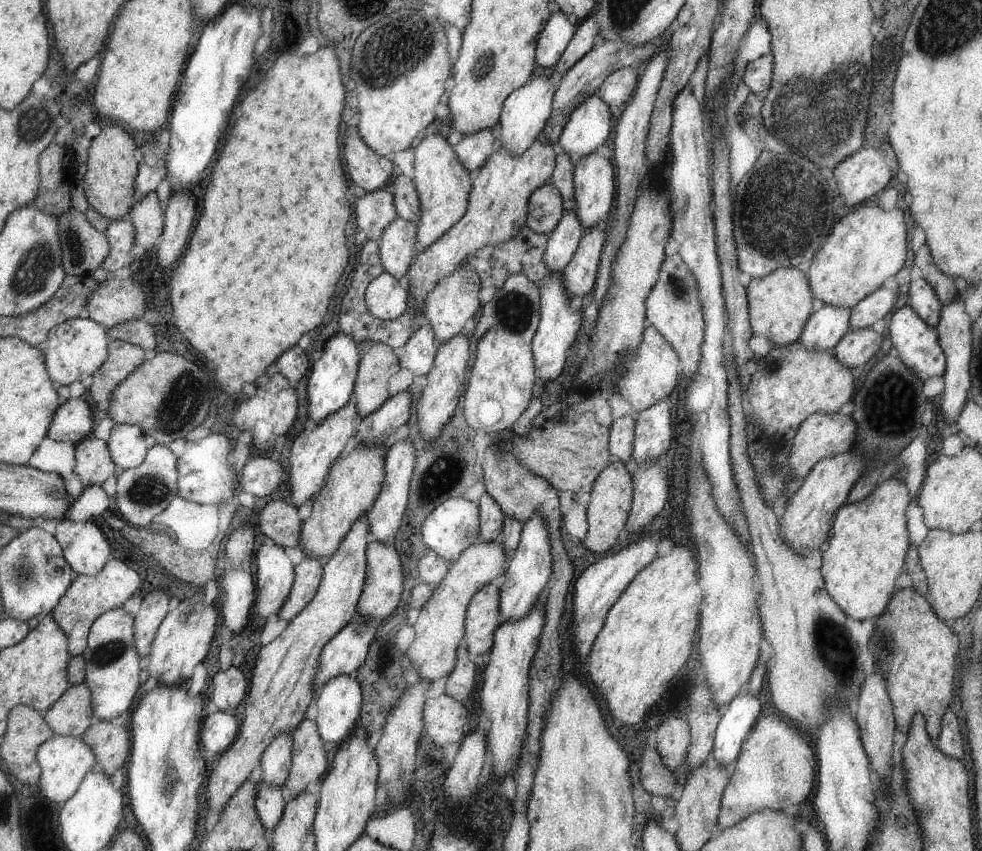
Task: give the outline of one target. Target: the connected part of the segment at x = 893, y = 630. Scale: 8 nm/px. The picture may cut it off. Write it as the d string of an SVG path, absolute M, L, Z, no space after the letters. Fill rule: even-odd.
M911 548L906 557L906 574L912 579L912 587L898 590L886 614L873 620L876 630L868 643L868 650L872 652L869 665L878 668L886 680L897 730L908 734L914 716L922 714L936 743L941 734L942 718L956 694L954 664L961 647L956 634L934 614L926 598L920 596L928 592L928 582L916 548Z

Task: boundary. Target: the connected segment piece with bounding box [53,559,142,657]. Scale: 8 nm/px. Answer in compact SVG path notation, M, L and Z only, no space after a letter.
M118 559L110 560L109 564L96 575L78 575L53 610L58 626L65 631L66 638L69 639L71 657L82 655L88 648L89 633L92 632L92 626L97 618L108 610L122 608L126 600L136 594L140 584L142 584L140 576Z

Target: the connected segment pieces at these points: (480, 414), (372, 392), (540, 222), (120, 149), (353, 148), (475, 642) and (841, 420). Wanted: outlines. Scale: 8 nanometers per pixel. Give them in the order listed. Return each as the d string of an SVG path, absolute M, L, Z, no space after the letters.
M522 272L510 276L494 298L482 308L482 316L492 318L490 328L476 344L476 360L470 372L469 386L462 399L464 416L472 430L500 434L511 428L532 400L537 367L534 366L533 336L540 324L541 291Z
M382 342L368 346L361 355L353 393L360 418L376 412L391 397L388 381L400 369L398 353L391 346Z
M552 183L540 186L529 200L527 225L536 234L549 235L565 214L564 200Z
M102 124L101 133L94 138L87 154L87 171L82 181L89 205L111 221L122 220L133 208L134 182L138 170L134 160L134 140L118 125Z
M349 126L345 134L345 164L350 180L367 193L384 188L392 174L391 158L376 154L362 140L357 126Z
M490 583L473 596L469 604L469 616L466 621L466 642L464 646L477 659L490 652L492 636L502 624L501 610L498 610L498 588Z
M822 412L813 414L801 423L796 436L792 438L793 445L789 453L786 472L790 474L792 480L806 478L807 474L812 472L814 465L823 458L832 458L832 456L852 450L854 438L856 438L856 422L852 415L822 414Z

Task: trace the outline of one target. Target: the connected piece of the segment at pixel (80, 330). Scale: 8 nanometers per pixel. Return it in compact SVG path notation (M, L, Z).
M71 318L54 326L46 344L46 366L49 368L49 377L58 383L58 386L69 386L72 382L80 382L92 376L105 364L108 356L108 336L101 323L82 318Z

